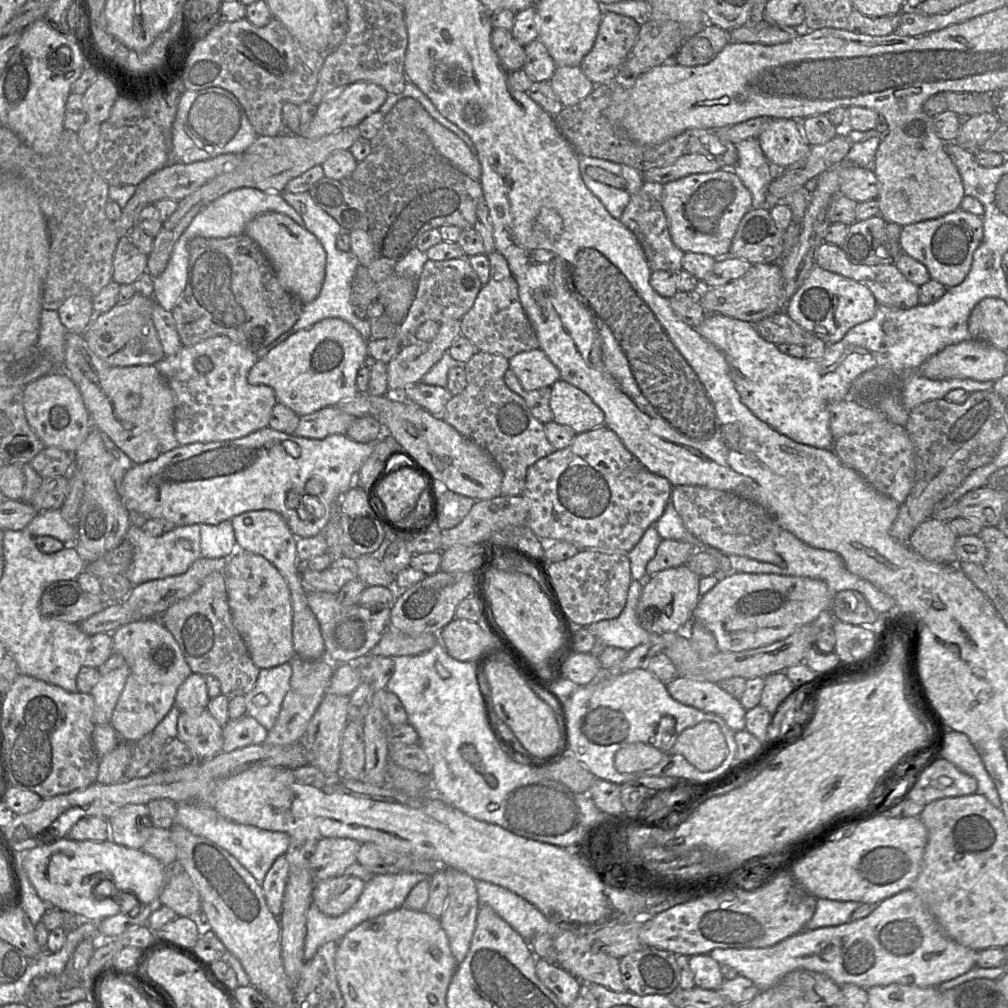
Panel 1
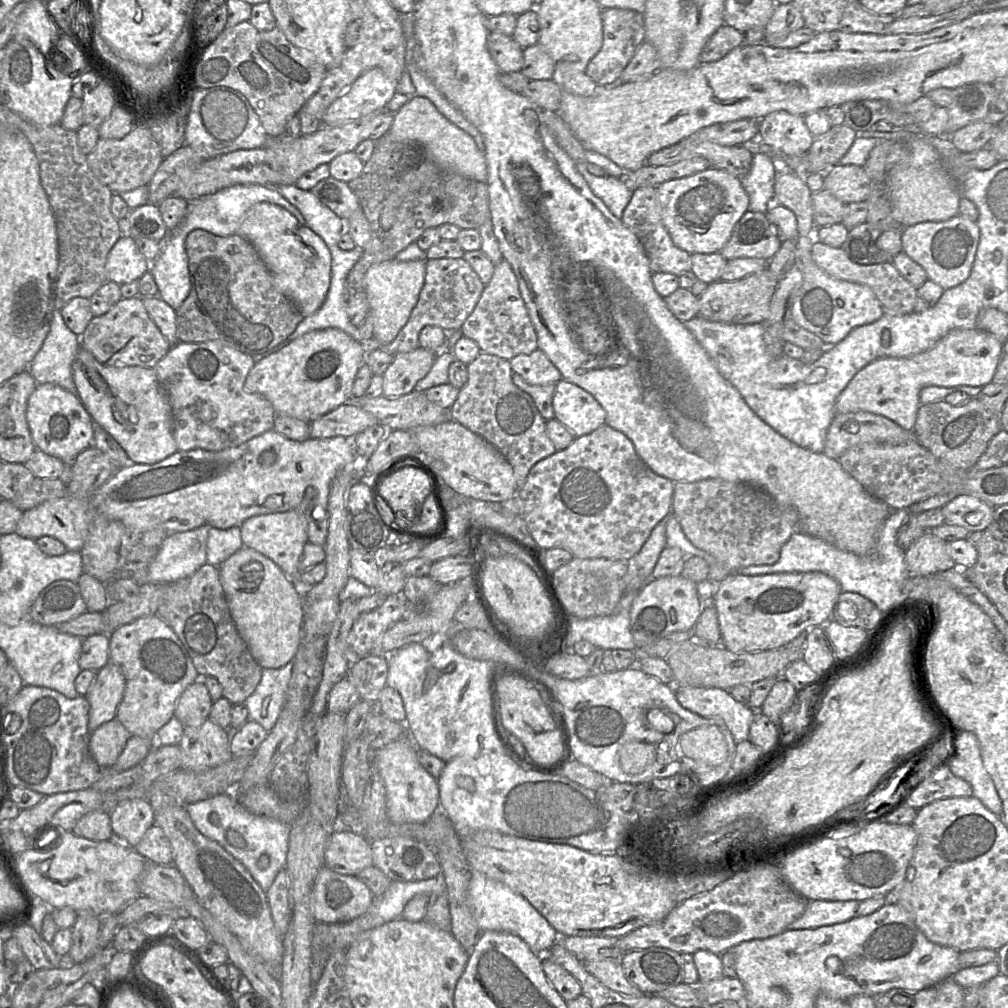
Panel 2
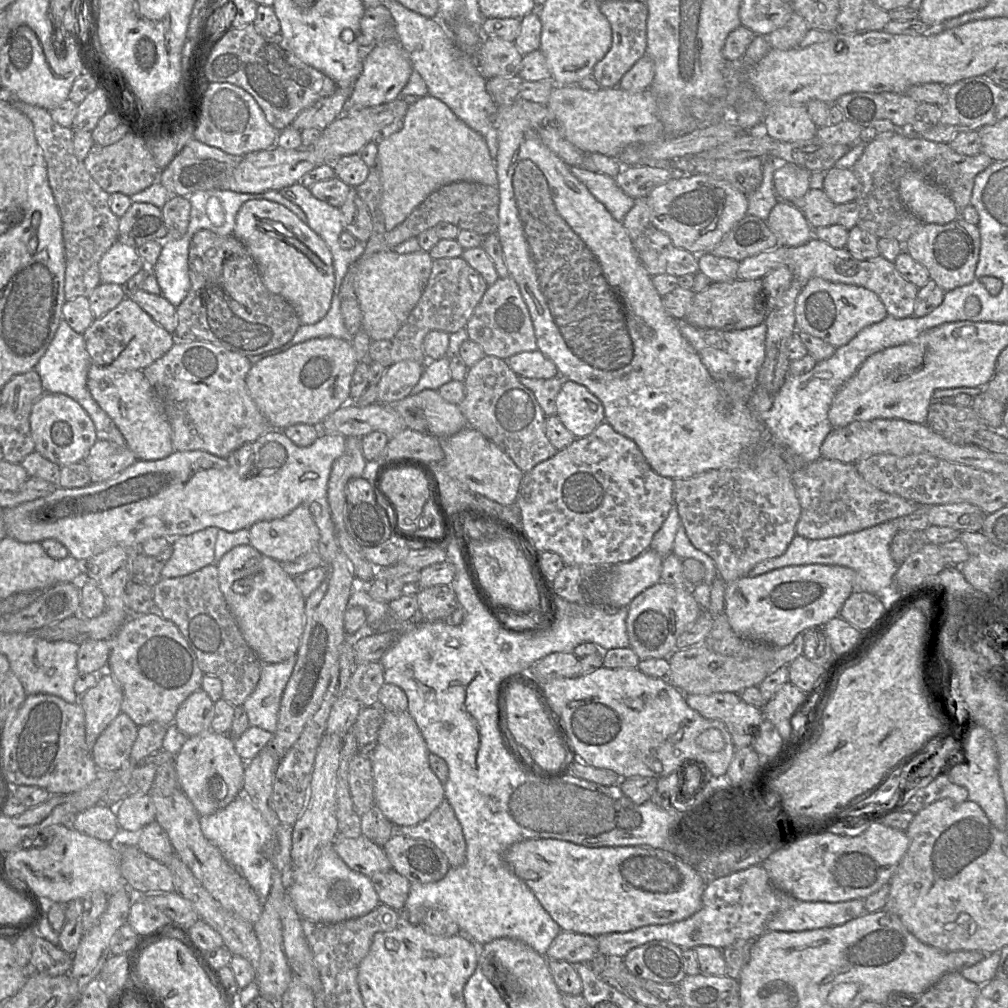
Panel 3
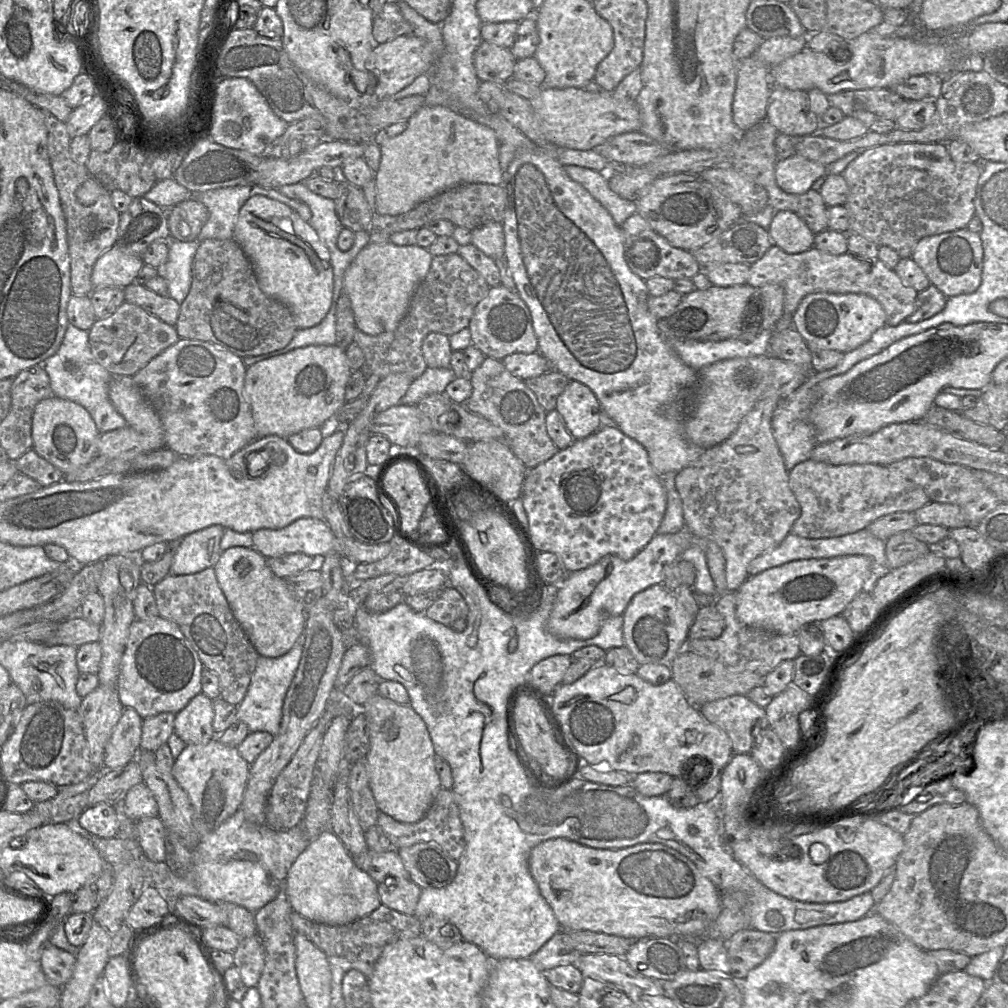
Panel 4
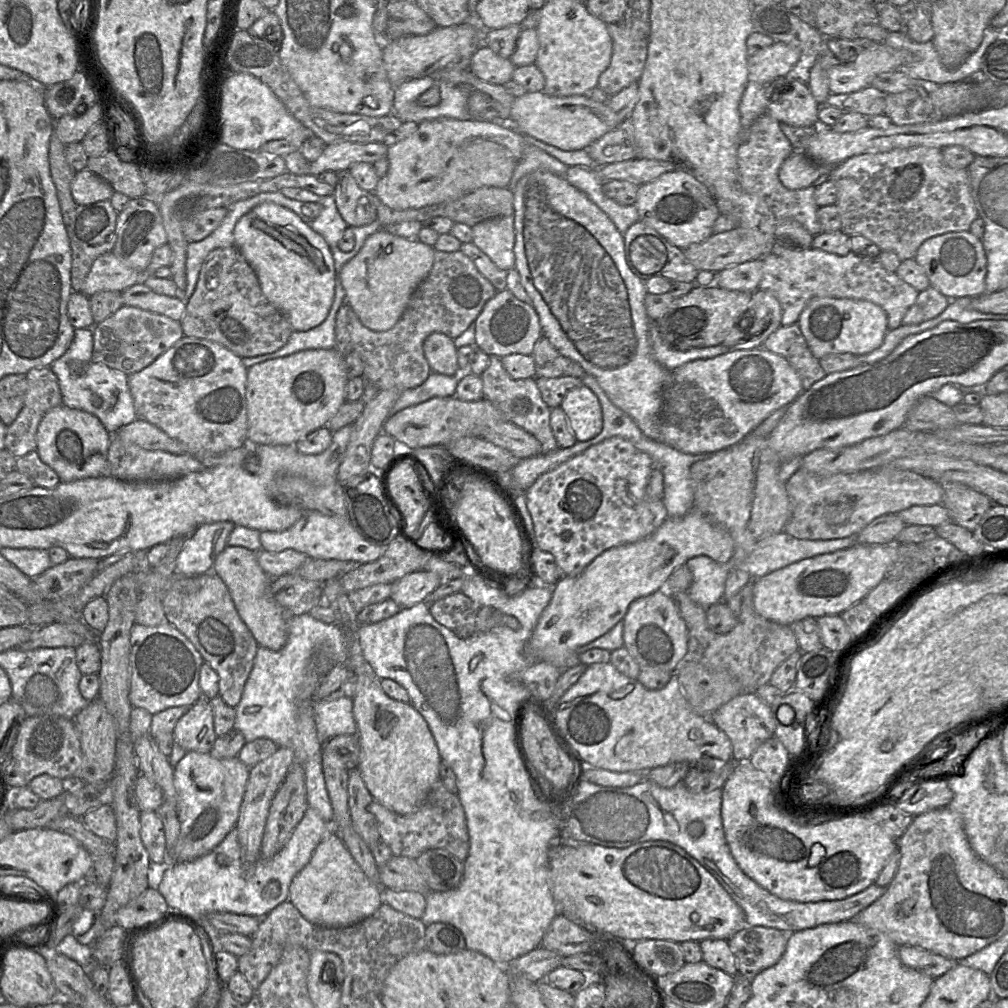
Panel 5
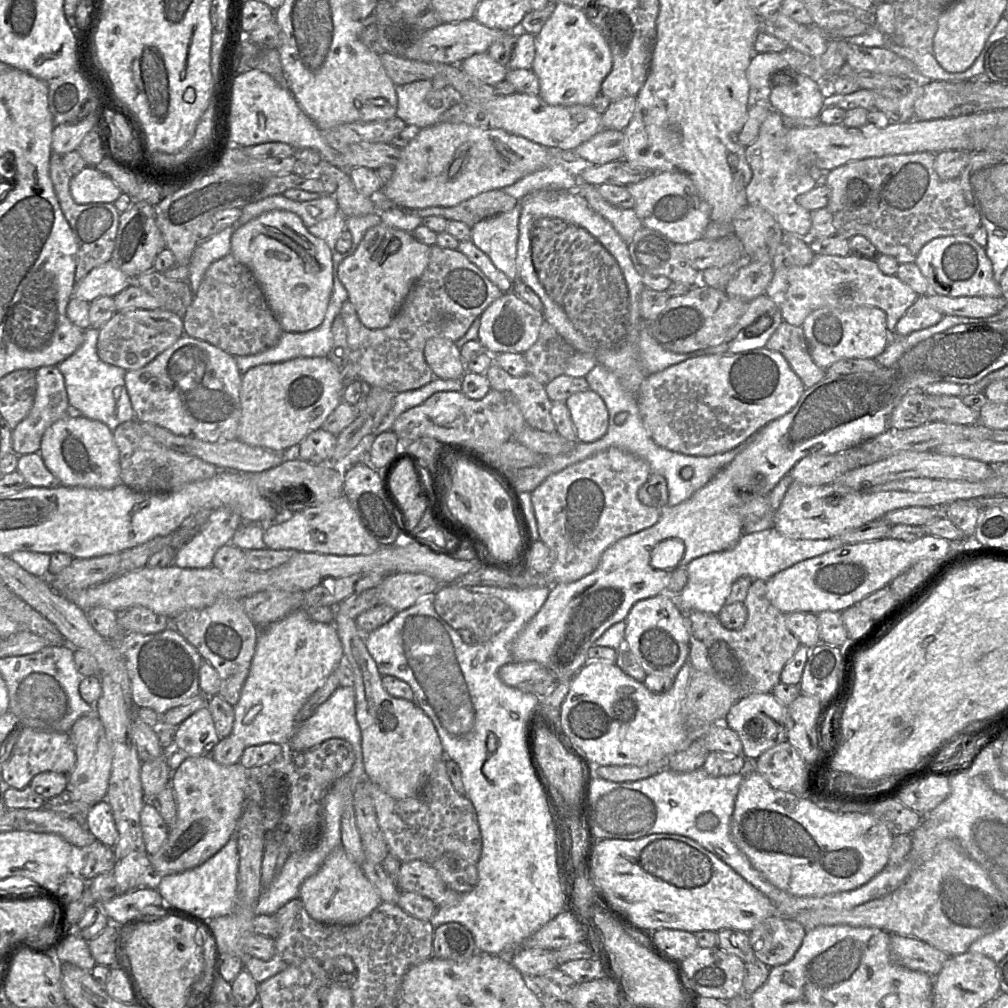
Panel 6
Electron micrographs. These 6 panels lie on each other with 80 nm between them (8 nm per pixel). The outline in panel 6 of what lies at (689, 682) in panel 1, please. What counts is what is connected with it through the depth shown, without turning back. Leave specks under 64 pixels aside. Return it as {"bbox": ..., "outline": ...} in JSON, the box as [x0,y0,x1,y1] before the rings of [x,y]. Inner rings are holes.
{"bbox":[724,693,787,760],"outline":[[[772,693],[745,696],[732,705],[724,723],[738,735],[745,758],[756,760],[768,749],[787,740],[786,707]]]}

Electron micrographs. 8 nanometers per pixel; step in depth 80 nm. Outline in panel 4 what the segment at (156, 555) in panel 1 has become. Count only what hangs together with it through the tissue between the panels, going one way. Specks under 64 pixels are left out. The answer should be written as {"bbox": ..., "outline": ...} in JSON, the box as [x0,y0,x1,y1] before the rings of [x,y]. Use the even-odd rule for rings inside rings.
{"bbox":[169,525,228,575],"outline":[[[211,525],[183,537],[174,555],[169,575],[195,574],[214,567],[221,554],[220,541],[225,529],[228,528]]]}

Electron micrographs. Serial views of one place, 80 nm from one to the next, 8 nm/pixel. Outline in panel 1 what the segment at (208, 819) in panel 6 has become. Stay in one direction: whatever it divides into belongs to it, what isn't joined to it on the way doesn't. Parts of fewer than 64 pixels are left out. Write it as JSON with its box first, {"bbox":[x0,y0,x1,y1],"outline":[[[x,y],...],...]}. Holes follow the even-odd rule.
{"bbox":[177,709,223,761],"outline":[[[204,709],[199,715],[181,712],[177,737],[194,756],[194,761],[207,760],[222,752],[223,727]]]}

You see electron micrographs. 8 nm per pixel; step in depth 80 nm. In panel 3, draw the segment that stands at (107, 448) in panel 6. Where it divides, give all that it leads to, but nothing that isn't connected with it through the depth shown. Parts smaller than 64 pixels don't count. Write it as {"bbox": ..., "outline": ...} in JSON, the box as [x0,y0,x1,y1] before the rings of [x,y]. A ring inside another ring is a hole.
{"bbox":[29,392,97,466],"outline":[[[44,392],[33,404],[29,422],[35,450],[59,466],[84,461],[97,440],[89,415],[78,402],[65,394]]]}

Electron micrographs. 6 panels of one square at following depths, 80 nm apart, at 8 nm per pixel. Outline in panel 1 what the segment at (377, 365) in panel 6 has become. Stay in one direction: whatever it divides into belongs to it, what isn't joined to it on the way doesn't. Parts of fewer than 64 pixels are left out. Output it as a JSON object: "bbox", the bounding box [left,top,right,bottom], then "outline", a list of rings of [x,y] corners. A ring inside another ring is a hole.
{"bbox":[397,257,482,345],"outline":[[[468,257],[449,260],[428,259],[420,274],[413,303],[402,323],[398,325],[397,338],[402,345],[414,341],[417,328],[427,320],[438,323],[450,319],[461,320],[473,306],[481,287],[482,283],[471,267]]]}

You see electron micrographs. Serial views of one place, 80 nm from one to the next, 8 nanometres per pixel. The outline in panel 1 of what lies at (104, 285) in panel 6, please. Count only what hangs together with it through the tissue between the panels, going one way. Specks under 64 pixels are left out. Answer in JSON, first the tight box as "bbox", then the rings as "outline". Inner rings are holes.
{"bbox":[112,235,148,284],"outline":[[[128,235],[118,240],[113,258],[112,280],[122,284],[133,284],[147,272],[148,256],[143,254],[130,240]]]}

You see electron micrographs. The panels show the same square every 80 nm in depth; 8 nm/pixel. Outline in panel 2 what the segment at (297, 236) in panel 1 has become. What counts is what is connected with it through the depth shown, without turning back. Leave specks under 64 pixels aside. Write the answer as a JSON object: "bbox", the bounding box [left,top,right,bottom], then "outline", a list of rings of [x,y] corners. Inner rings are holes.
{"bbox":[237,202,331,317],"outline":[[[268,202],[253,205],[237,233],[252,243],[272,276],[274,288],[289,298],[303,317],[323,305],[330,286],[331,253],[319,235],[300,224],[286,209]]]}

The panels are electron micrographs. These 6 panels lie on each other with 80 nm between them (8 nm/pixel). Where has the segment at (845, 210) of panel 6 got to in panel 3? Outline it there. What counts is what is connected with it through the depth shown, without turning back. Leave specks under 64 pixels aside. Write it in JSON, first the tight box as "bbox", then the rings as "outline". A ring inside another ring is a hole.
{"bbox":[851,130,994,249],"outline":[[[899,130],[878,133],[851,168],[860,182],[860,194],[855,200],[859,207],[859,219],[856,226],[872,233],[878,239],[894,238],[905,249],[909,238],[923,225],[903,204],[899,195],[900,179],[910,171],[920,172],[928,181],[944,190],[954,201],[961,217],[962,211],[971,204],[974,180],[994,161],[981,152],[966,156],[955,152],[949,143],[933,142],[921,138],[916,133],[905,134]]]}

